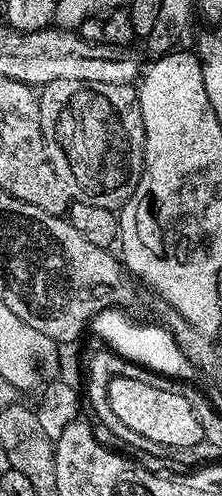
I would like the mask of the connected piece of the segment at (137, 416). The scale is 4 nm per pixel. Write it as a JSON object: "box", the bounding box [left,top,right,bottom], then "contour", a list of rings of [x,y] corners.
{"box":[106,377,203,448],"contour":[[[116,377],[107,388],[106,399],[111,404],[115,421],[119,420],[128,431],[154,444],[163,444],[166,448],[190,448],[193,444],[203,443],[200,418],[194,413],[189,400],[179,394],[168,394],[145,382]]]}

